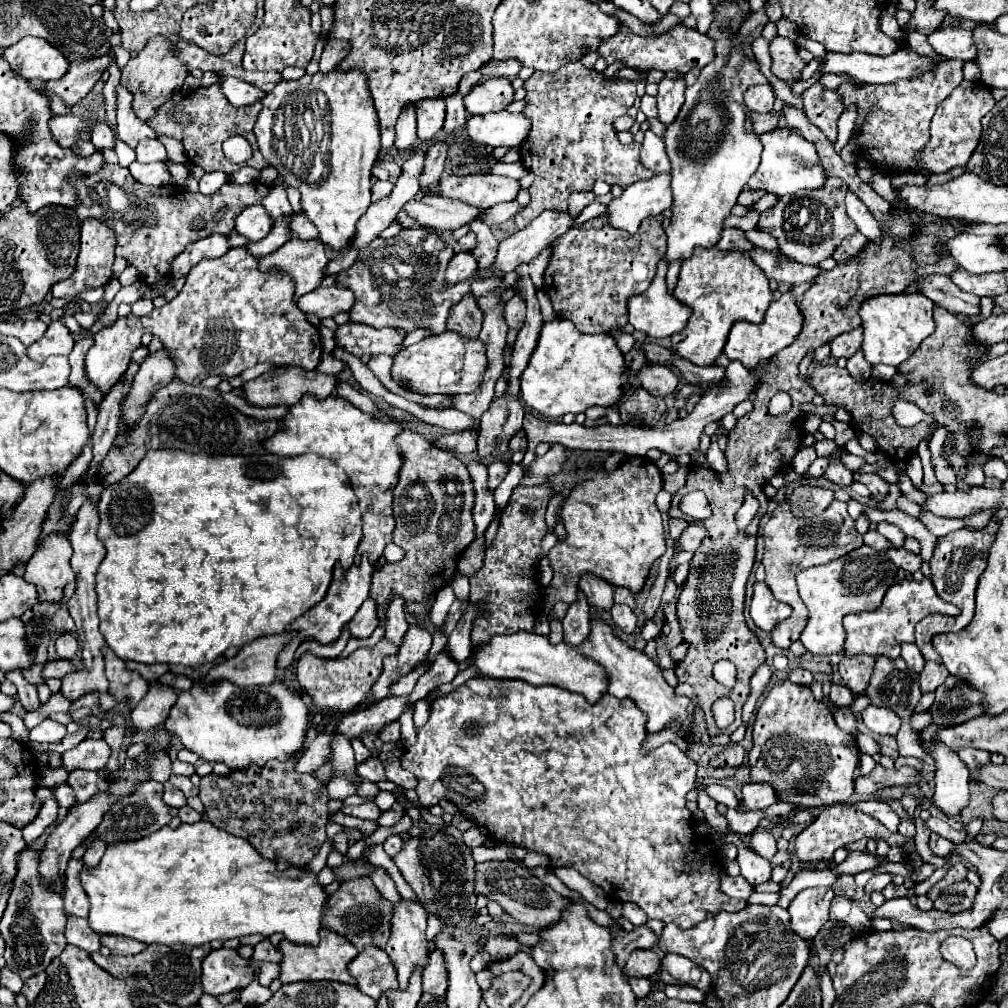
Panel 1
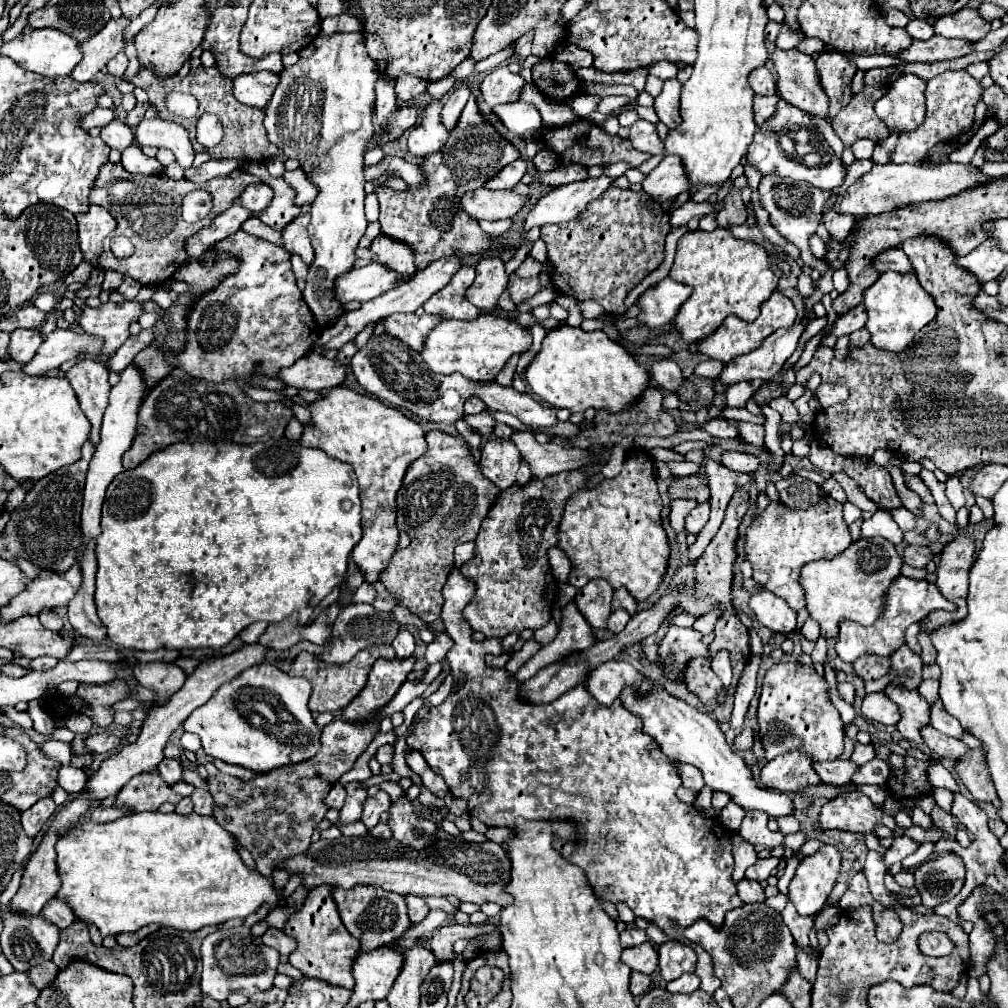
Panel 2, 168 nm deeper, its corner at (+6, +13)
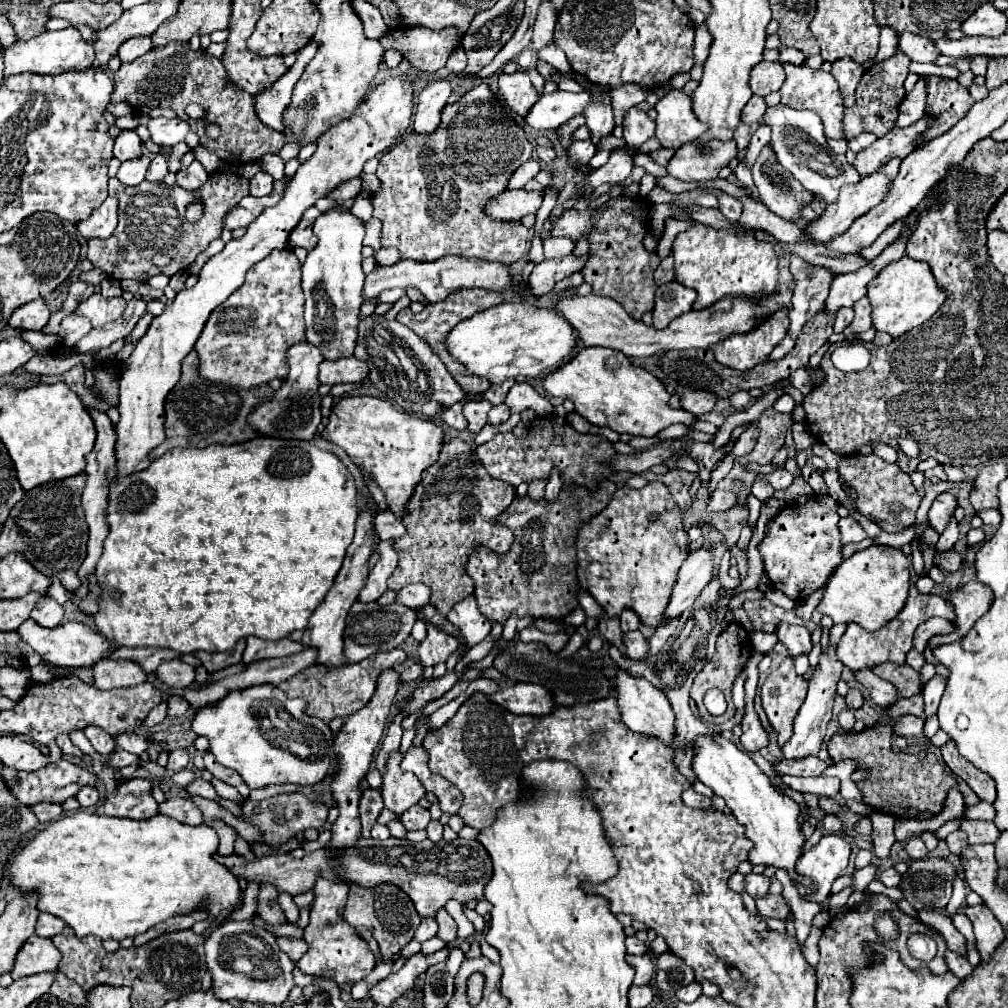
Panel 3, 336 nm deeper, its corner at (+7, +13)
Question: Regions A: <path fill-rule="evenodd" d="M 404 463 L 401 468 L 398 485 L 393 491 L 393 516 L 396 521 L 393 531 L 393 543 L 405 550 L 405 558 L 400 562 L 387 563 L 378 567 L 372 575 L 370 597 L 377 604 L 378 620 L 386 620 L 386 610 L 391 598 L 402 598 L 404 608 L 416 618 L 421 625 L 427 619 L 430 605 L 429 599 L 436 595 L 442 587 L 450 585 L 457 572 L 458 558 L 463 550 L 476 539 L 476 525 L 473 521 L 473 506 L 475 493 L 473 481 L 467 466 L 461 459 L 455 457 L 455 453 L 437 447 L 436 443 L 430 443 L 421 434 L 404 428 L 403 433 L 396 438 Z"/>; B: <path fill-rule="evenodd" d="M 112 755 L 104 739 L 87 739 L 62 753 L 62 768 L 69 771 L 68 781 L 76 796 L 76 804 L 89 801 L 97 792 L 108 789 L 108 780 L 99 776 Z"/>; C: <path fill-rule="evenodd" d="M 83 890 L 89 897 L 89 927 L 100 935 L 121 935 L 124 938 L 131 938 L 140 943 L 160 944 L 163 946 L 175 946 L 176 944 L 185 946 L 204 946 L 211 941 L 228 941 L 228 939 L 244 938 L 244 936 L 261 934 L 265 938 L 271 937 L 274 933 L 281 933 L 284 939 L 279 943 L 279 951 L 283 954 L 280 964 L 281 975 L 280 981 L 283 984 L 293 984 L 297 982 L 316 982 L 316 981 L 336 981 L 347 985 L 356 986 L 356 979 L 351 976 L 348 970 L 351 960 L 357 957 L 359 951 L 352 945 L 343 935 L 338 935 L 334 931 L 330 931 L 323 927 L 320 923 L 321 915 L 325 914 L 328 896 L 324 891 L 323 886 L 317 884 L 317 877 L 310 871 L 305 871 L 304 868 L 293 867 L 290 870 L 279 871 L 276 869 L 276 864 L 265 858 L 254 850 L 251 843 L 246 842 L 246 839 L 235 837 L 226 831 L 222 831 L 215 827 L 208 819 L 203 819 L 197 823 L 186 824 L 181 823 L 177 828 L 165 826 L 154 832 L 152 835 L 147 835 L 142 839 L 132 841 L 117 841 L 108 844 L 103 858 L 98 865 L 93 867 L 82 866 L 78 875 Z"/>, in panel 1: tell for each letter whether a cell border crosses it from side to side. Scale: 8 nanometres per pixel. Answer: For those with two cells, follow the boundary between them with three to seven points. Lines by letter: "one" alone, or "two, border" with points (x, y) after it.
A: one
B: two, border (98, 770), (77, 768), (70, 772)
C: two, border (321, 925), (318, 930), (319, 942), (315, 945), (292, 942), (285, 938)

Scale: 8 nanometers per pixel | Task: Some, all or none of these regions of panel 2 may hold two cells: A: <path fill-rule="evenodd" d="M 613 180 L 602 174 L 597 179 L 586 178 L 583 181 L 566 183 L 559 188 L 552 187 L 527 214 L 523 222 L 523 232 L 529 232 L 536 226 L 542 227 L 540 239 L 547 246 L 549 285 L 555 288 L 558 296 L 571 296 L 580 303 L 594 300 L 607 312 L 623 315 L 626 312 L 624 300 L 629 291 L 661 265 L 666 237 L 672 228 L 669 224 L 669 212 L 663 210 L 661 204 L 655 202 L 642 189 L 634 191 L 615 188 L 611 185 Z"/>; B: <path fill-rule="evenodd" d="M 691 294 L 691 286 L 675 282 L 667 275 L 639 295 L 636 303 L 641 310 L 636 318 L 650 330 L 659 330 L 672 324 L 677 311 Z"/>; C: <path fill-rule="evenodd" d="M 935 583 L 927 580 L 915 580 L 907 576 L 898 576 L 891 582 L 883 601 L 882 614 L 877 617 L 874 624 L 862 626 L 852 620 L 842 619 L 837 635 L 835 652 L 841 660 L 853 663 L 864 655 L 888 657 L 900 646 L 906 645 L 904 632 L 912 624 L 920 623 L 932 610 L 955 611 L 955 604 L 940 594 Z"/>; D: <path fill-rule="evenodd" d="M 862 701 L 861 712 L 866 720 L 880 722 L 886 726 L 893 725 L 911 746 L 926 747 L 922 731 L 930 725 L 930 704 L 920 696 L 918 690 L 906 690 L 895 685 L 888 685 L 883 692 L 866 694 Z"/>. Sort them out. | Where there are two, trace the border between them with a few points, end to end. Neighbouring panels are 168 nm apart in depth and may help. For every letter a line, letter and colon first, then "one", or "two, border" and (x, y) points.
A: two, border (611, 186), (599, 194), (574, 219), (562, 223), (546, 223), (541, 226)
B: one
C: one
D: two, border (884, 690), (884, 693), (898, 710), (899, 718), (895, 725)

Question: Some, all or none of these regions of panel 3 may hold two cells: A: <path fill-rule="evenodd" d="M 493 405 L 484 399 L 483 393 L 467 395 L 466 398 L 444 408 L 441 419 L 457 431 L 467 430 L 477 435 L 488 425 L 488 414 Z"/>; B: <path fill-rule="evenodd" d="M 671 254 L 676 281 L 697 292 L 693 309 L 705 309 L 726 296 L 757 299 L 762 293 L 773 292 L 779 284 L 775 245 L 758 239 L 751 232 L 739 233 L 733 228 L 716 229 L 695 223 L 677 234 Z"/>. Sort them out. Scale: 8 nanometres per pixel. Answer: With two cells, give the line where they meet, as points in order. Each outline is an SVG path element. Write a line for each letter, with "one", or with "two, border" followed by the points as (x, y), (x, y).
A: two, border (484, 400), (471, 400), (462, 408), (462, 413), (466, 420), (466, 429)
B: one

